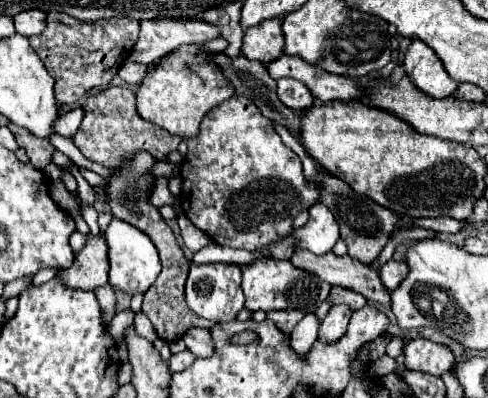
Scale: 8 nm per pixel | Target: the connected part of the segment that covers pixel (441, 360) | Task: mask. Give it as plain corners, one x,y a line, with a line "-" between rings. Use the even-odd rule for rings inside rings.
424,338
408,342
408,346
404,348
404,356
406,356
406,366
410,370
428,372
434,376
442,376
454,366
454,354
448,346

